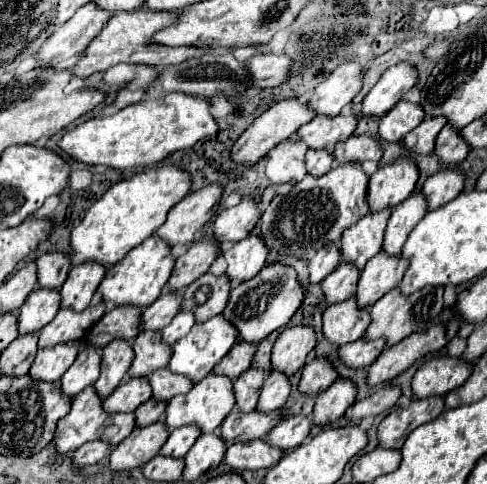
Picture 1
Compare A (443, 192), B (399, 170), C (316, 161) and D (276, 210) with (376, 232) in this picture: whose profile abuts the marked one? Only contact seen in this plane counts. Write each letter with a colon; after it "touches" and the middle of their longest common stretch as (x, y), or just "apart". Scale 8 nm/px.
A: apart
B: touches (380, 210)
C: apart
D: touches (353, 224)

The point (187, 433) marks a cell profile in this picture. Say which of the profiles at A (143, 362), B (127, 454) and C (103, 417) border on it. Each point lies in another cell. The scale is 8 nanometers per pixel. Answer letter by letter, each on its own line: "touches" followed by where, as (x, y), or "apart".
A: apart
B: touches (164, 443)
C: apart

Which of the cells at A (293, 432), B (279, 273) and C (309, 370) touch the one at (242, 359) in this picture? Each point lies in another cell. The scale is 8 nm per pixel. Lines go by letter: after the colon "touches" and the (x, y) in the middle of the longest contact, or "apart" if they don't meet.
A: apart
B: touches (247, 341)
C: apart

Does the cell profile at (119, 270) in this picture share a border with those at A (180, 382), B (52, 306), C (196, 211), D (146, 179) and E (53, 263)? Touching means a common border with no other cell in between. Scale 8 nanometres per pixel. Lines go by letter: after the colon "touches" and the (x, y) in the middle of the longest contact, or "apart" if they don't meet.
A: apart
B: apart
C: touches (163, 239)
D: touches (131, 250)
E: apart

